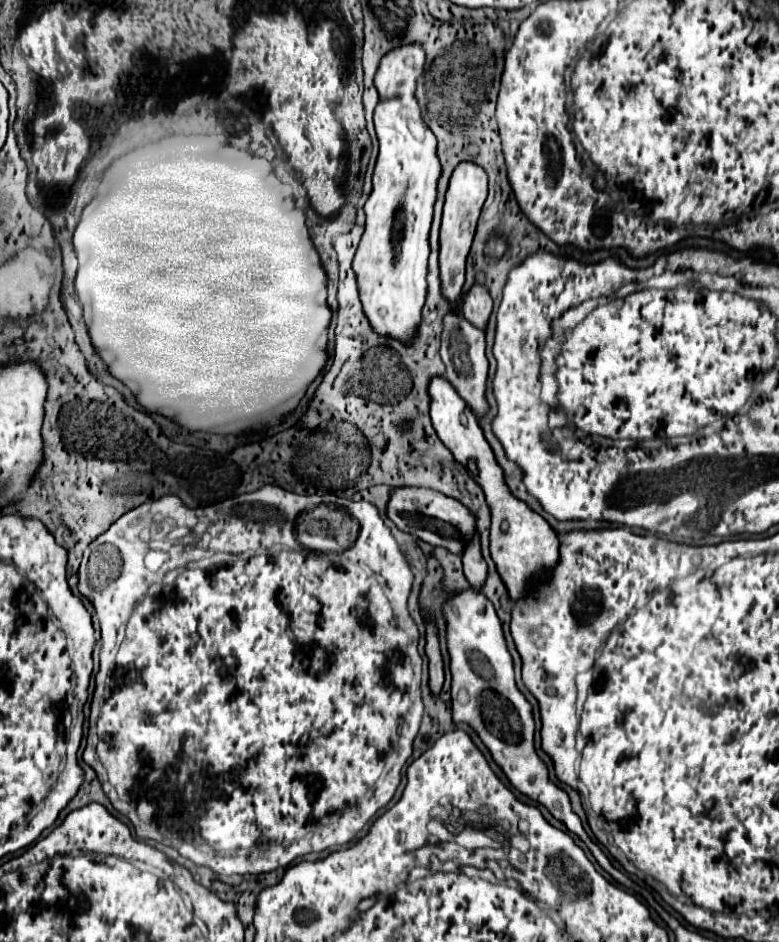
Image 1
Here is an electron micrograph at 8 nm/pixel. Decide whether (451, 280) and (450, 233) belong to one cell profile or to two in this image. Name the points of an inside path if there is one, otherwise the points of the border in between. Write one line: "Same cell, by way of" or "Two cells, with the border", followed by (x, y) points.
Same cell, by way of (451, 258)

